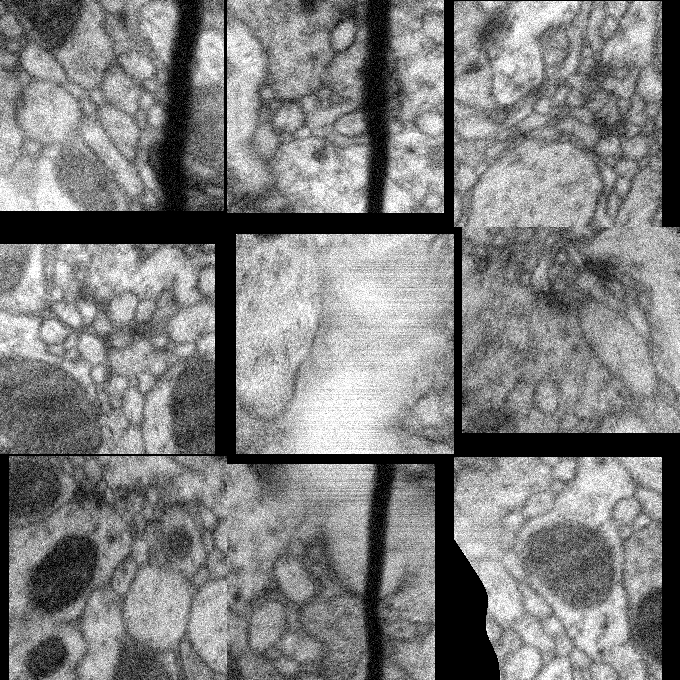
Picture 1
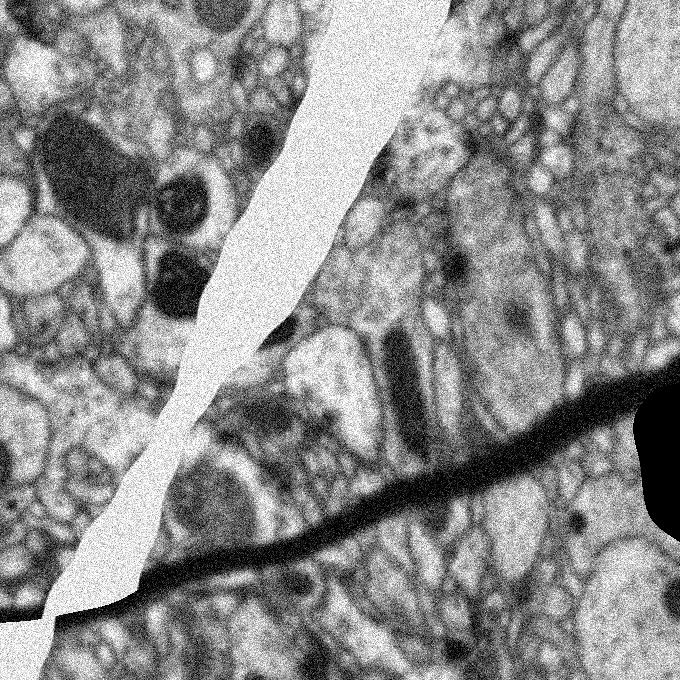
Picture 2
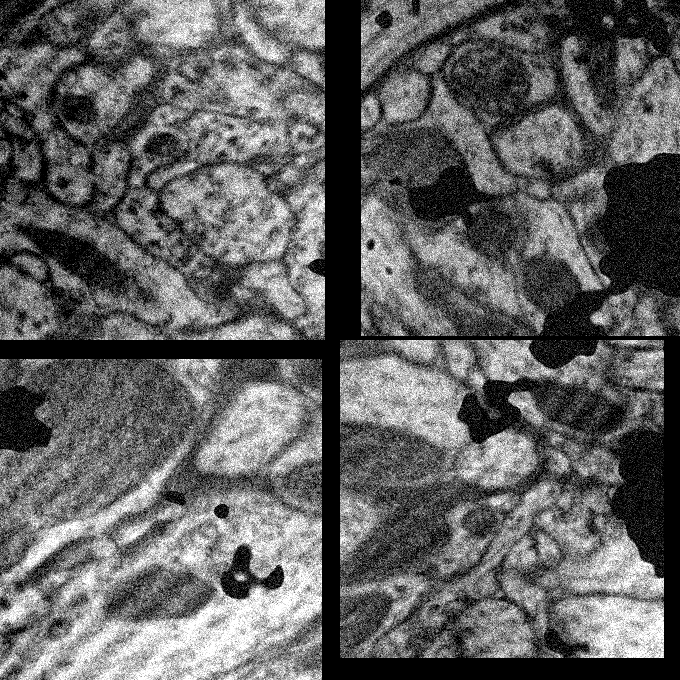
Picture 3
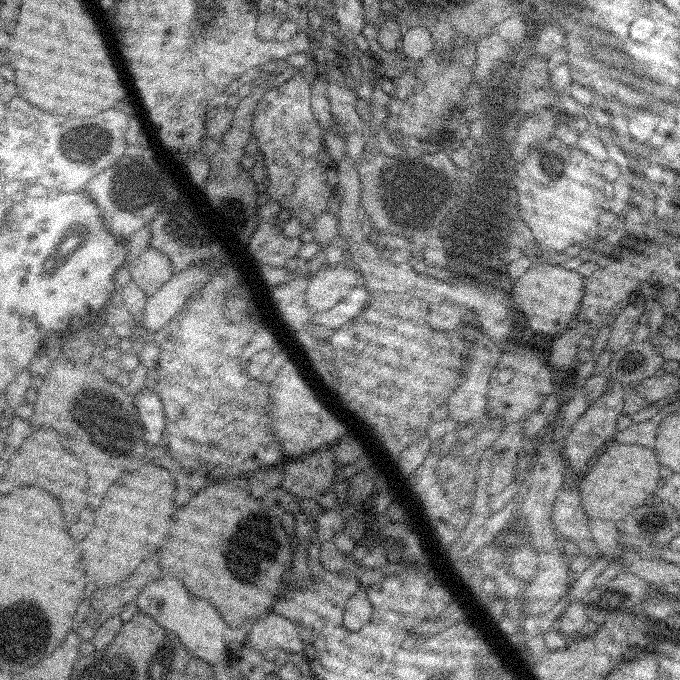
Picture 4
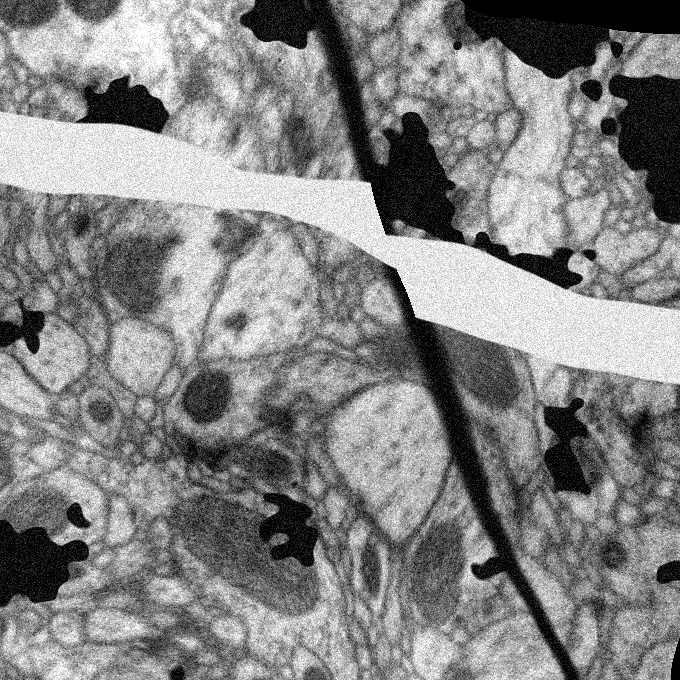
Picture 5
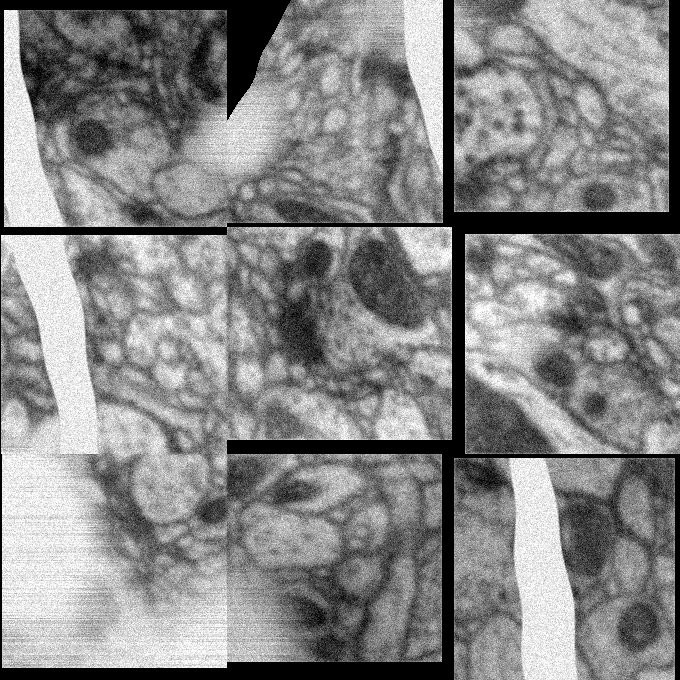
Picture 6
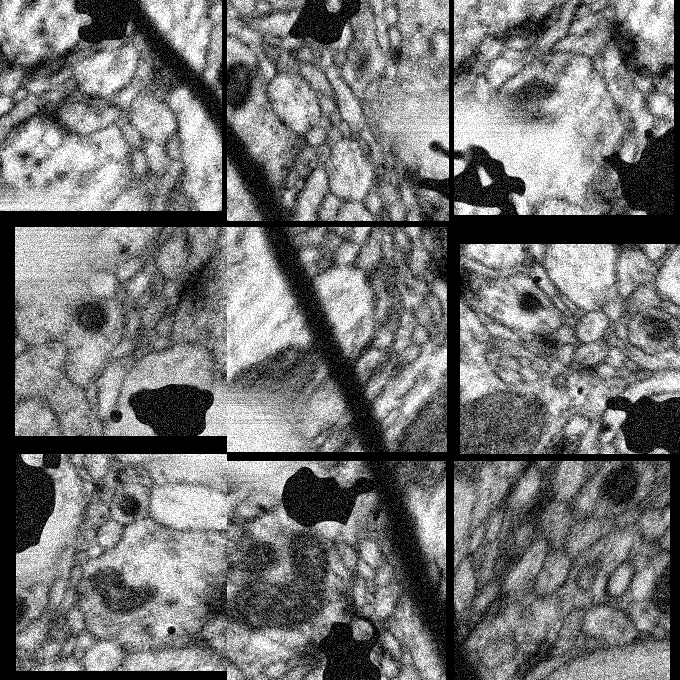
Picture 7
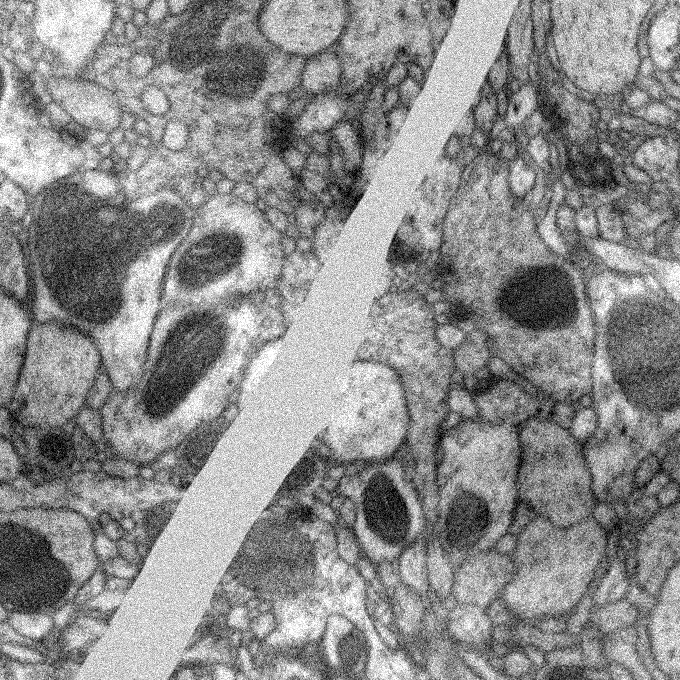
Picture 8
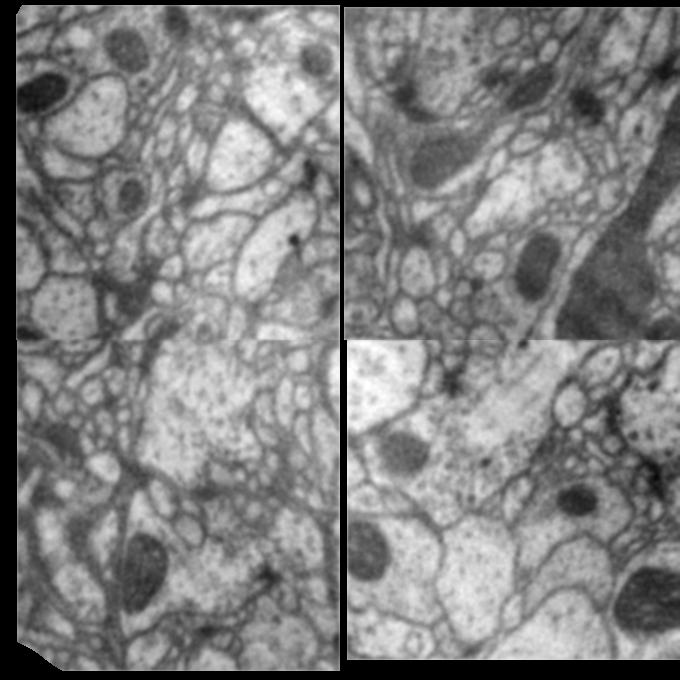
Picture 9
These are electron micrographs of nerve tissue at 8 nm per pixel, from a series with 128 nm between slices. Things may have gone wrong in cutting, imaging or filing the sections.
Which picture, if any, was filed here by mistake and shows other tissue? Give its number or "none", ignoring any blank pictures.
3

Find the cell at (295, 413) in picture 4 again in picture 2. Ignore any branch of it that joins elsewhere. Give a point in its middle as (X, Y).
(328, 370)

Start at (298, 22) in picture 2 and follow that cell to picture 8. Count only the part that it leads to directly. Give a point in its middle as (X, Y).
(322, 73)

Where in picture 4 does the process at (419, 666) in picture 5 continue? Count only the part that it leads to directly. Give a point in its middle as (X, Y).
(310, 476)

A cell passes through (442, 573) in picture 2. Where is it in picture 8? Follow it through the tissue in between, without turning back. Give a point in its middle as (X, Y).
(394, 330)

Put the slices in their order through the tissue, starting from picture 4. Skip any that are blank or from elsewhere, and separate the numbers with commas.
4, 9, 6, 7, 5, 1, 8, 2

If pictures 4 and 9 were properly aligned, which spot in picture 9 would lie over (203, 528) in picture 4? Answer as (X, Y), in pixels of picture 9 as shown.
(411, 558)

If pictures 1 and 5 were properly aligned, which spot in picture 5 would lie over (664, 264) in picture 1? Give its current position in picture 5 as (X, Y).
(136, 56)

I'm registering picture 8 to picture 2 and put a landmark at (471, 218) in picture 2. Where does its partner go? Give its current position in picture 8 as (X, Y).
(489, 251)

